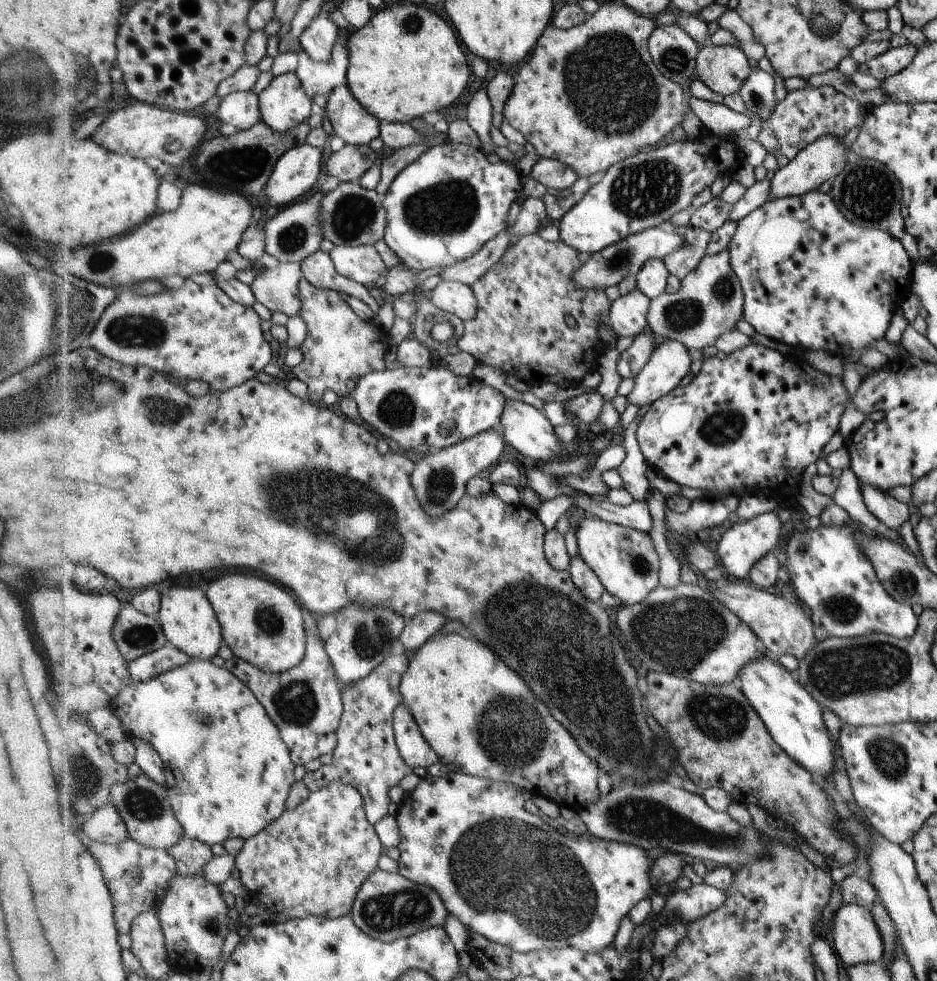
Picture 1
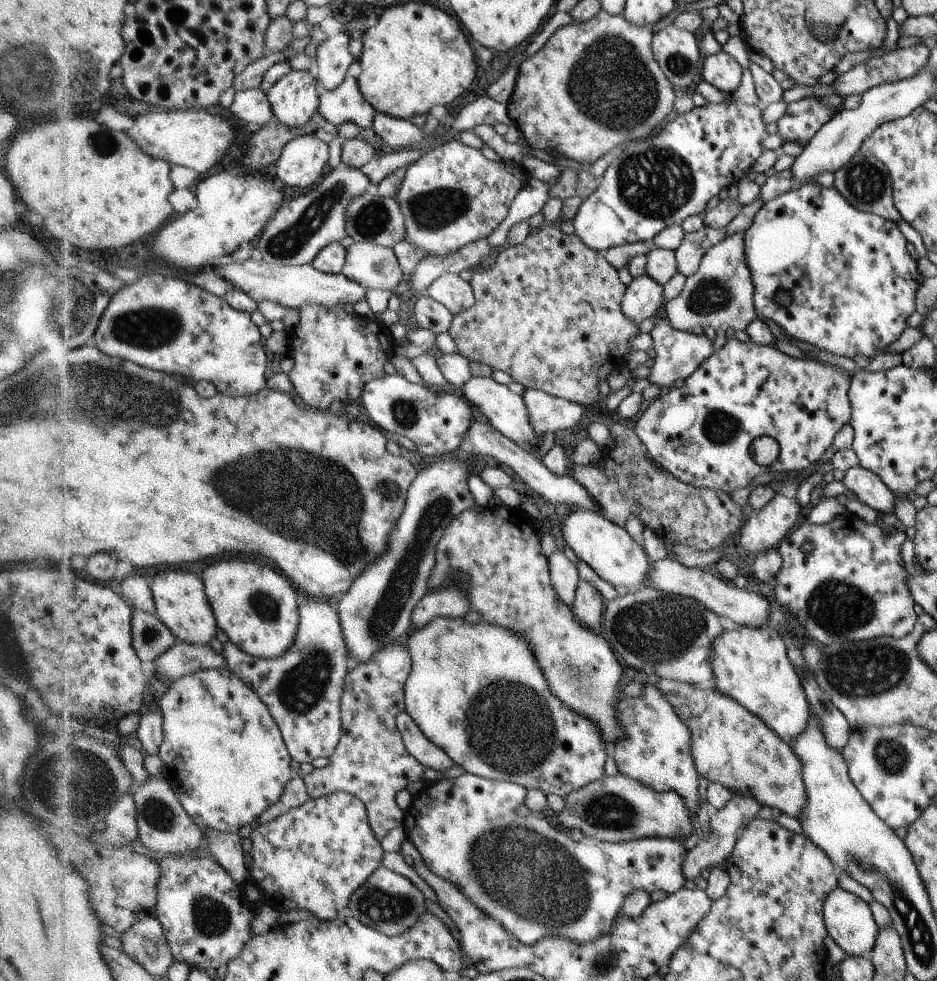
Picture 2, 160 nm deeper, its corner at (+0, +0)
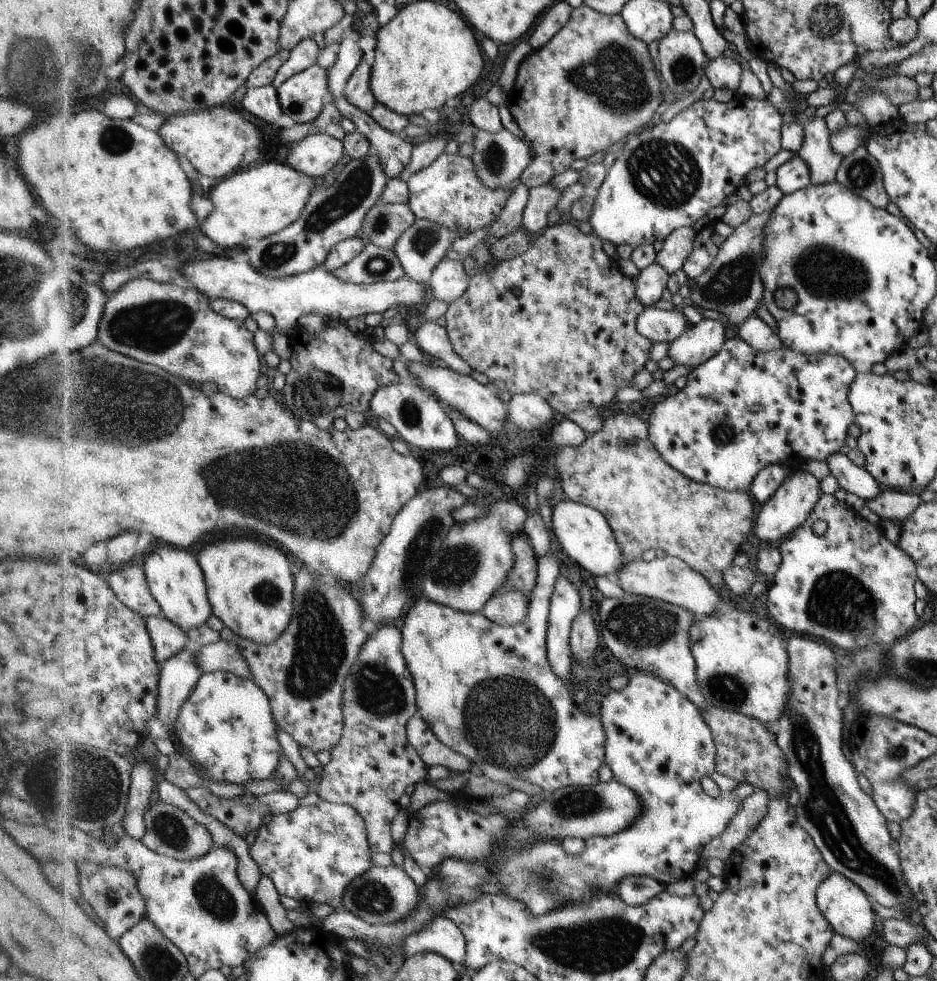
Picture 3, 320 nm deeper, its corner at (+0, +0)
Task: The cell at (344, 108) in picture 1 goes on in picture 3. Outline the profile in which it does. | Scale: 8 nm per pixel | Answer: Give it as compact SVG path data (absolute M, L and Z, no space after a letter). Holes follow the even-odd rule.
M362 60L355 72L351 74L344 89L348 102L368 114L377 103L370 88L371 66Z

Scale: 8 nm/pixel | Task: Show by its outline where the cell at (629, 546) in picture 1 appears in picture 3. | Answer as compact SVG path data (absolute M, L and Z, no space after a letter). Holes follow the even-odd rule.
M562 500L554 505L552 510L551 528L555 538L560 542L564 553L578 567L591 572L594 577L602 577L608 573L615 576L617 570L626 564L623 560L623 551L616 542L615 533L602 512L573 500Z

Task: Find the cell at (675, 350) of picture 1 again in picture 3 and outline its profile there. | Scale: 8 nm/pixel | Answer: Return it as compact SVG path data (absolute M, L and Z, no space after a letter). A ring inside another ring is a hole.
M706 315L670 343L667 356L676 362L675 365L685 364L696 368L719 353L727 340L724 324Z

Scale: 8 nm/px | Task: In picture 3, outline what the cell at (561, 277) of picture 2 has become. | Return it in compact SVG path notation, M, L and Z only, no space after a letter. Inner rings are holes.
M565 219L559 224L546 226L540 234L534 237L533 245L524 254L507 261L496 262L472 276L464 294L449 304L445 312L447 322L445 328L456 354L470 365L471 370L486 374L489 382L502 393L506 391L512 395L522 393L540 395L558 414L566 415L589 409L597 410L597 408L616 401L615 396L621 388L632 387L638 372L642 372L646 362L651 359L650 349L653 342L637 331L638 316L649 308L645 308L637 296L634 296L634 290L637 290L637 286L634 286L634 282L618 270L618 262L610 260L604 254L600 237L585 234Z

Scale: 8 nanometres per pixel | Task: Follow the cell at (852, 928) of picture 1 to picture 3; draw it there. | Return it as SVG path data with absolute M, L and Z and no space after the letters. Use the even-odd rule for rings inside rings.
M831 871L828 878L820 884L816 898L819 909L823 911L827 921L835 926L837 933L842 933L845 937L864 943L874 928L874 912L872 912L870 900L866 898L864 890L858 884L839 872Z

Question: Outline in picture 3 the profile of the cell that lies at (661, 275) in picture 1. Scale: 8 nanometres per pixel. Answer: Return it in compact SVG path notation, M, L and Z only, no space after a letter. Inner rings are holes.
M693 227L676 229L659 251L656 263L660 263L670 276L683 268L688 256L694 248L697 231Z

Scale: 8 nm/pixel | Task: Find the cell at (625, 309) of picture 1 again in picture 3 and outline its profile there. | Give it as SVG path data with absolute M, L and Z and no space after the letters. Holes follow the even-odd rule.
M660 263L641 270L637 282L637 299L650 308L662 298L662 292L666 290L670 274Z

